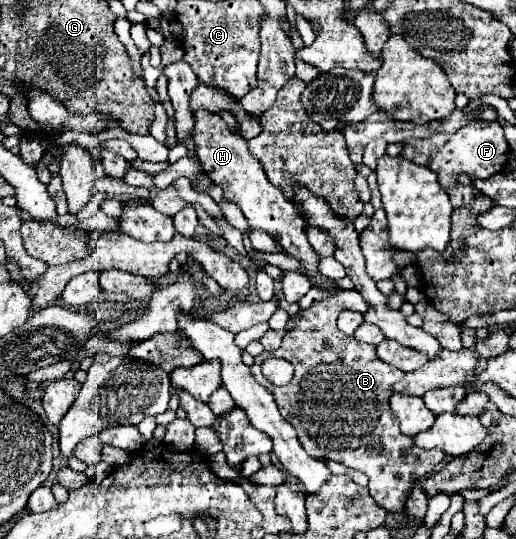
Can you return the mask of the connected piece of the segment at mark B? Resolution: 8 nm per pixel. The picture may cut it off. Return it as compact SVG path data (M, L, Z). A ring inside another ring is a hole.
M342 291L314 303L310 309L302 311L302 319L284 335L276 351L264 351L254 359L252 375L260 385L272 391L282 417L296 427L298 441L310 457L332 459L366 473L370 479L370 495L376 503L388 513L400 513L404 511L414 483L430 475L446 455L438 449L420 451L412 437L402 435L388 407L388 399L394 383L402 379L404 373L378 359L374 345L358 343L336 327L336 319L344 309L368 311L358 291ZM268 357L282 357L294 365L294 377L288 385L276 387L266 381L260 365ZM328 447L332 447L332 451Z

